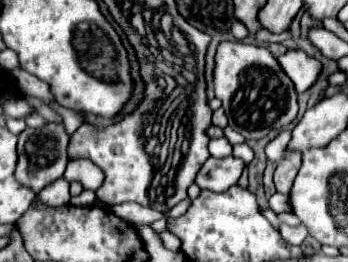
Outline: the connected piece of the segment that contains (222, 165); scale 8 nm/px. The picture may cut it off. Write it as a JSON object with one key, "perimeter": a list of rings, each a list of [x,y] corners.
{"perimeter":[[[210,157],[196,175],[196,185],[200,189],[208,189],[214,193],[222,193],[236,185],[244,169],[244,161],[236,157],[224,157],[224,159],[214,159]]]}

